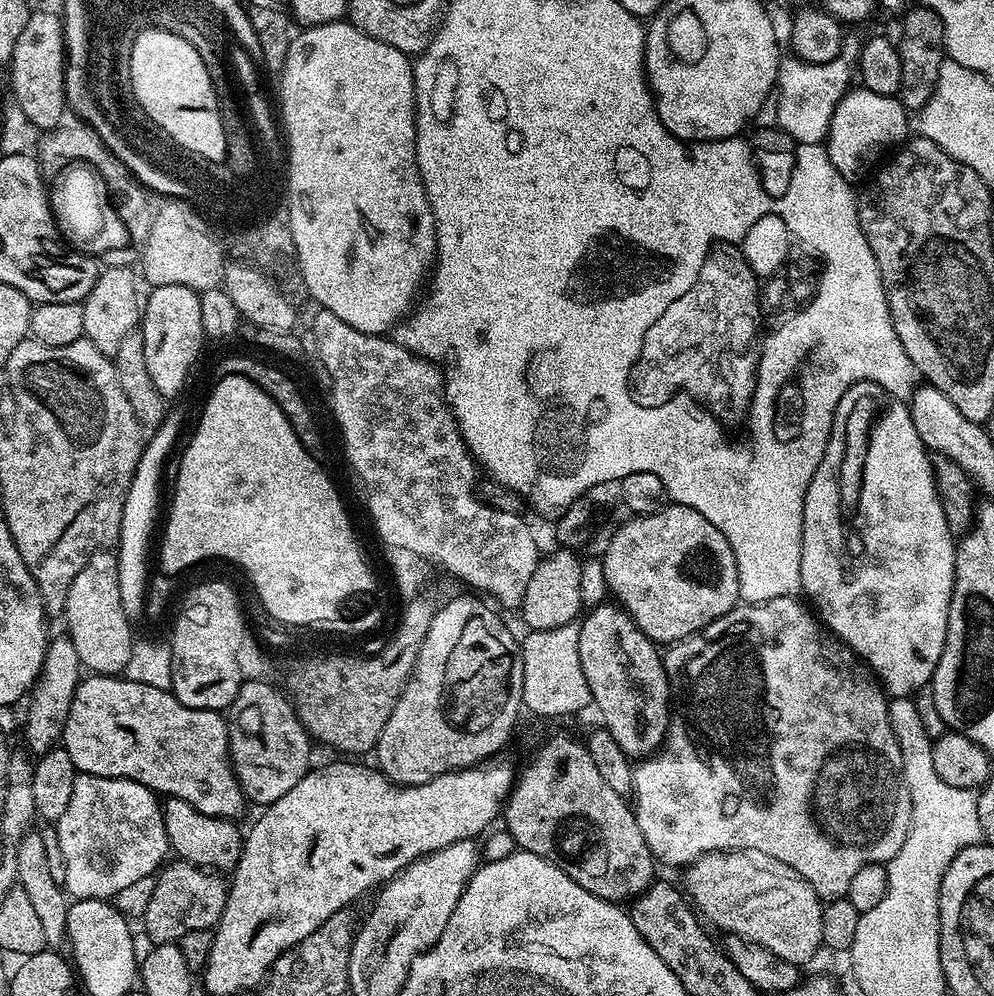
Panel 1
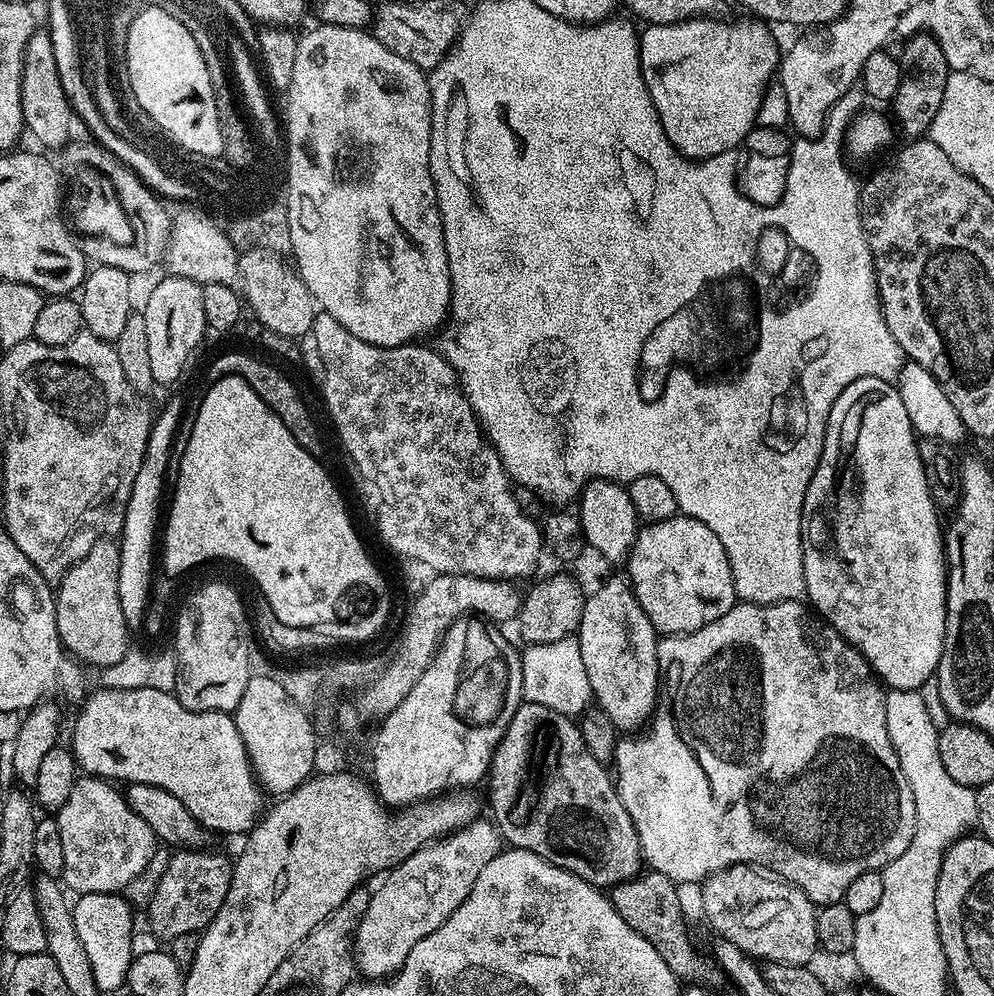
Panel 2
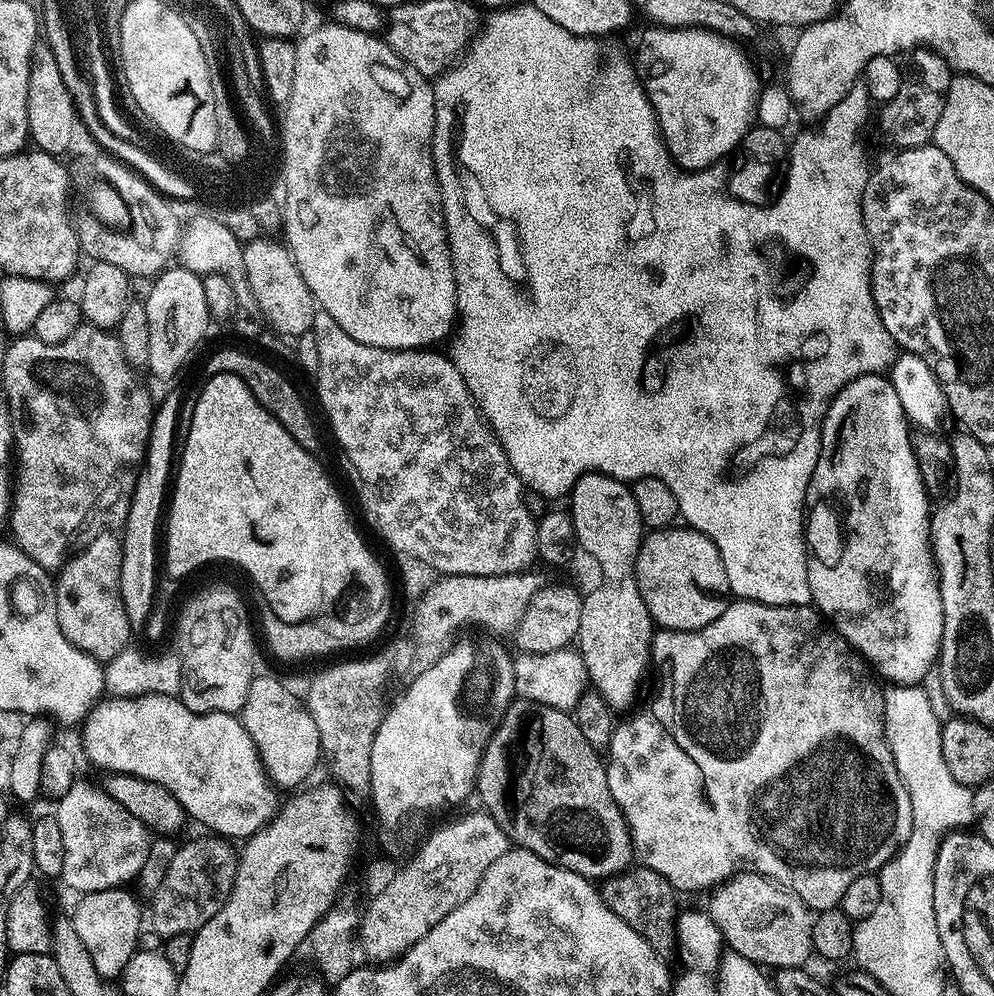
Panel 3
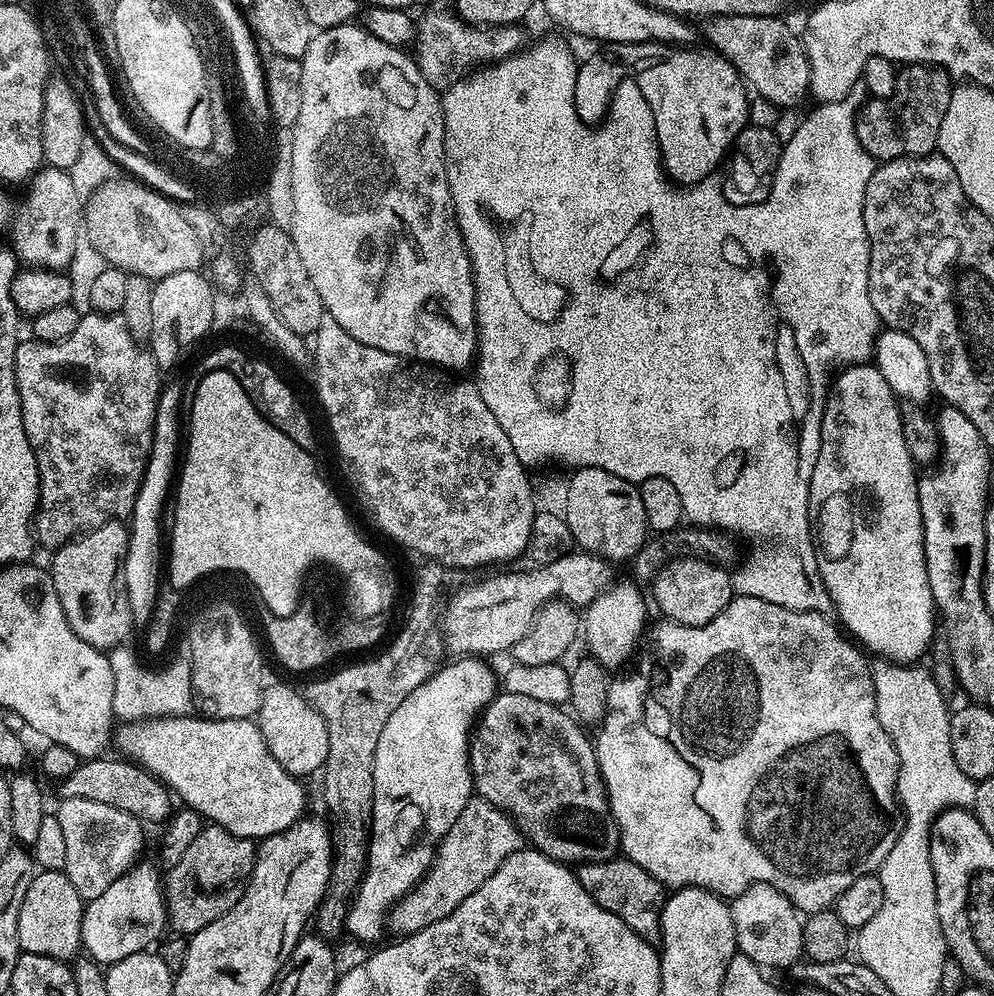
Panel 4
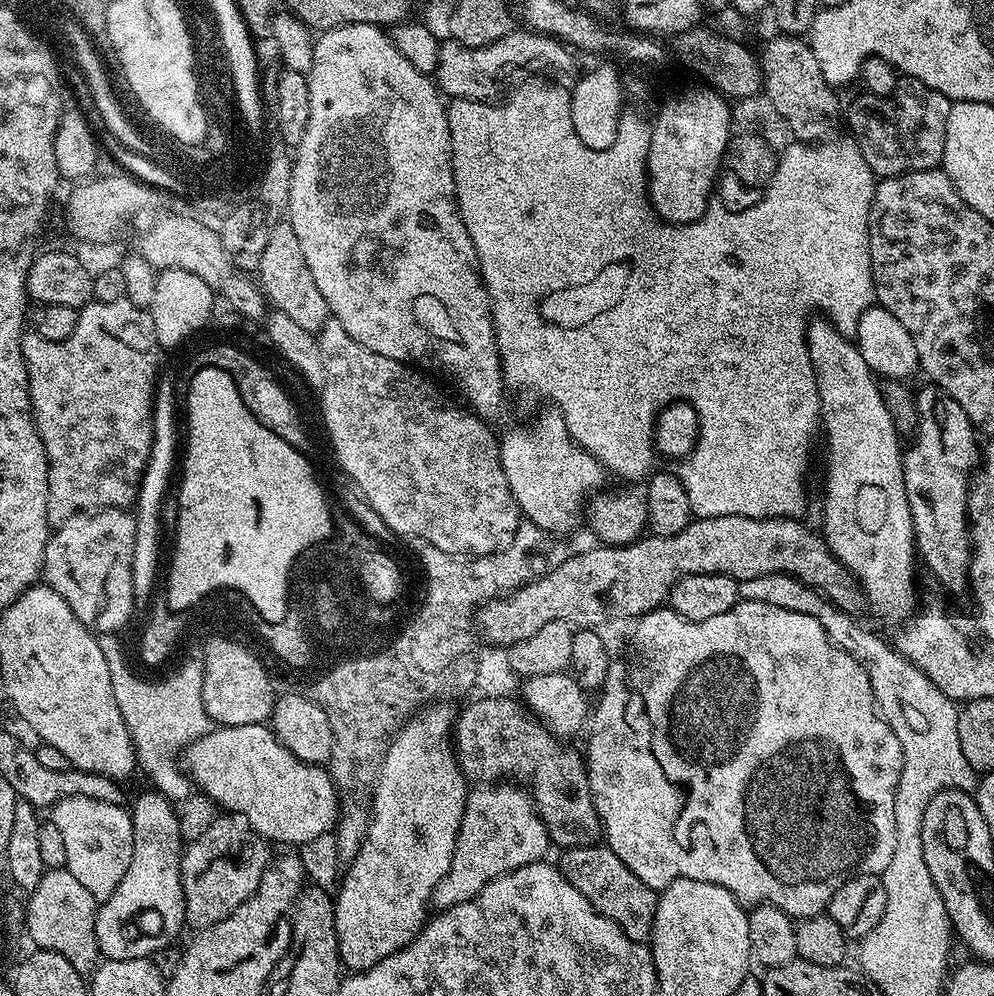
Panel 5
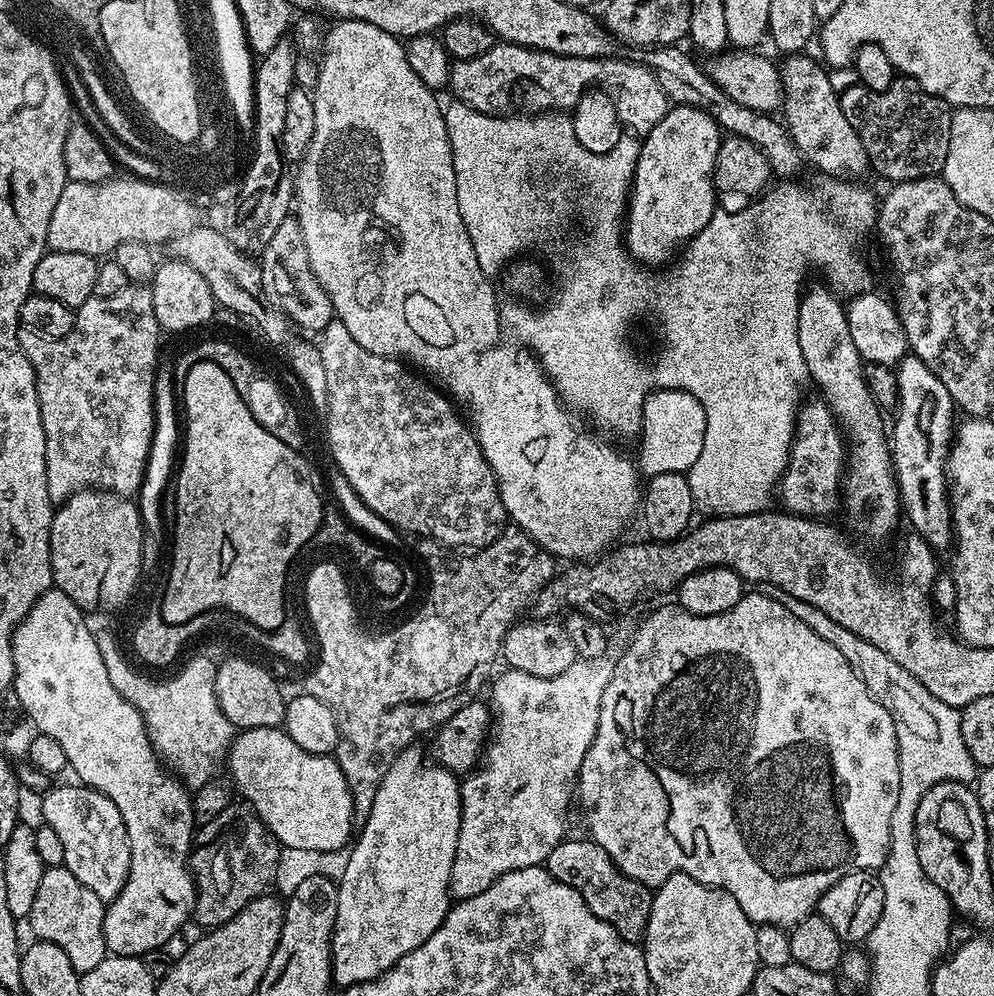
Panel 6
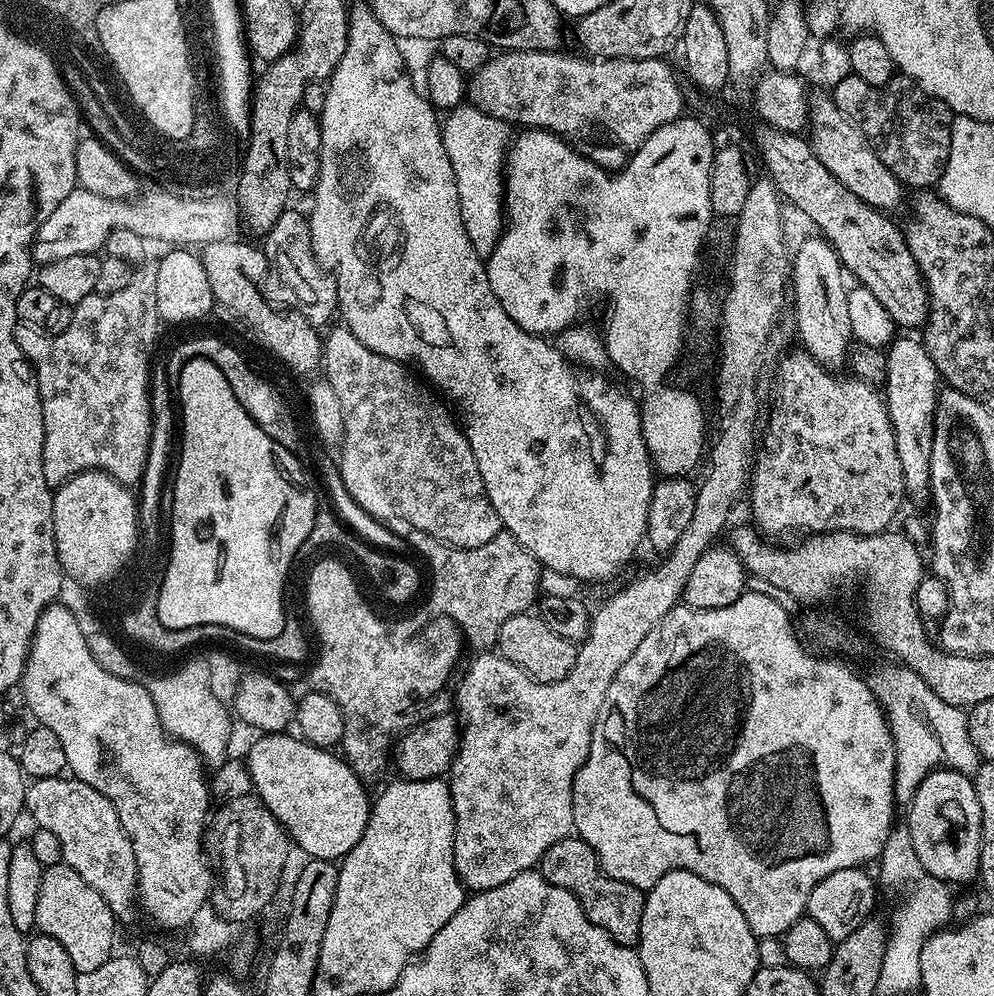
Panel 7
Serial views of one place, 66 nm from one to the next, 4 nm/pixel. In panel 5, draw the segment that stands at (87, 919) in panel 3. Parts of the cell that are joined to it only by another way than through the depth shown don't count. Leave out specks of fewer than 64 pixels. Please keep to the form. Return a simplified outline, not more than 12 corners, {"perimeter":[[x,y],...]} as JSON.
{"perimeter":[[172,801],[130,804],[130,870],[97,907],[104,960],[148,958],[184,922]]}

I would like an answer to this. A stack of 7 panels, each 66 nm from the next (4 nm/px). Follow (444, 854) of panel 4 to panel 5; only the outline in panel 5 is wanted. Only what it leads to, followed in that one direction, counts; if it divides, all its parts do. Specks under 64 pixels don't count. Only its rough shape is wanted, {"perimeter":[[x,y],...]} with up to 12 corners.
{"perimeter":[[473,787],[431,907],[470,902],[547,857],[531,795]]}

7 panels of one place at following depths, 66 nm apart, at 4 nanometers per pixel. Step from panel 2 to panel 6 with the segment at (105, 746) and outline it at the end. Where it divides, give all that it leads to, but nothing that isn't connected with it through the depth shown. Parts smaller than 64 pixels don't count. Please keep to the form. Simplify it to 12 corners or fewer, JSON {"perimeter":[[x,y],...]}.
{"perimeter":[[281,727],[243,729],[235,791],[281,847],[336,851],[354,832],[335,757]]}

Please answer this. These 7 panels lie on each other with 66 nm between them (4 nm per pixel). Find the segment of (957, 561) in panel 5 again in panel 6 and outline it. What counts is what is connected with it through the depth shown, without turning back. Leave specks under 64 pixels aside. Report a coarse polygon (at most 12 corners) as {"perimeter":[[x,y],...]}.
{"perimeter":[[917,356],[896,368],[892,471],[911,531],[954,544],[958,409]]}

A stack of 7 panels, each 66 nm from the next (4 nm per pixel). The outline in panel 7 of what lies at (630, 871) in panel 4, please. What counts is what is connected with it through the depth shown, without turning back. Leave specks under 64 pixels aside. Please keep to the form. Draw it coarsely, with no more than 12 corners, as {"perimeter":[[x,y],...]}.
{"perimeter":[[569,834],[542,854],[546,882],[586,918],[637,943],[645,889],[610,878]]}

